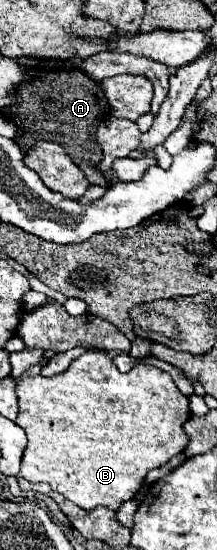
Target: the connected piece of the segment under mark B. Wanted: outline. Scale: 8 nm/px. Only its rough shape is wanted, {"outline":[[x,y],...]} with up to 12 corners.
{"outline":[[168,373],[22,377],[20,475],[116,511],[188,445]]}

